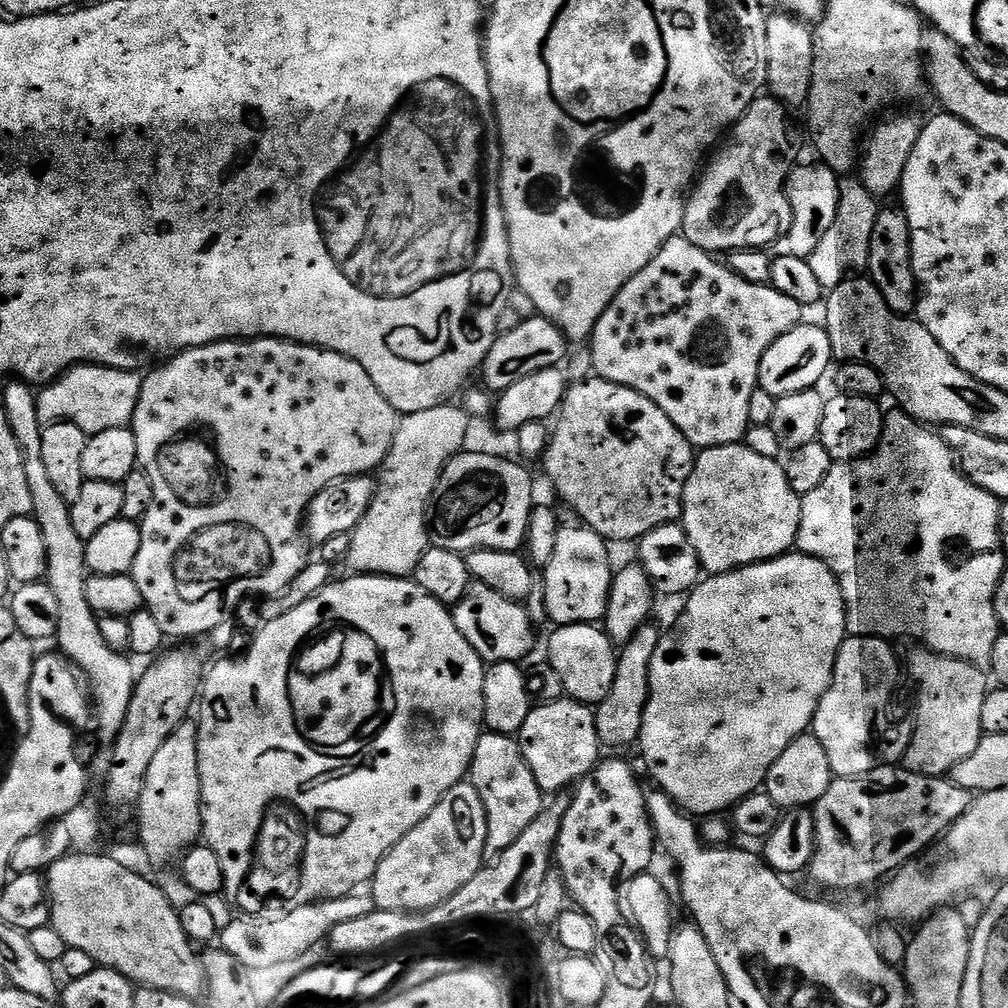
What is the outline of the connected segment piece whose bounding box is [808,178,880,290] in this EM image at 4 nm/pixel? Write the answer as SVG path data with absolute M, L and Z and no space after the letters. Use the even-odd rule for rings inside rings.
M843 179L840 183L840 202L835 222L822 236L818 247L808 261L823 289L831 290L847 279L850 270L865 269L869 260L870 235L880 206L871 192L865 190L857 179Z

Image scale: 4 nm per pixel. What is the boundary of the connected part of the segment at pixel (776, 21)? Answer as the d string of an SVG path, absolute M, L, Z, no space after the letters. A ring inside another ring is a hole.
M776 10L768 16L766 22L766 58L763 67L766 69L766 88L789 109L807 105L808 95L812 89L812 71L814 70L813 29L805 21L793 16L790 12Z

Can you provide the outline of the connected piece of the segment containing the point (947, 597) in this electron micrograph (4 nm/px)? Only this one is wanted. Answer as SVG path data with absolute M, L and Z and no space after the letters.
M903 410L888 412L884 422L884 432L873 451L859 459L833 463L830 474L822 478L822 486L810 490L800 502L800 525L796 535L795 551L806 556L818 558L838 578L844 605L848 611L848 631L853 636L869 634L888 634L884 632L909 632L920 640L925 640L931 651L943 656L953 656L956 660L969 660L971 664L984 666L992 659L994 642L1001 636L1000 619L996 616L996 587L1000 585L1002 574L1006 571L1004 556L1006 550L1000 541L1001 501L994 494L978 487L968 479L958 467L958 461L946 446L943 435L929 425L913 420Z

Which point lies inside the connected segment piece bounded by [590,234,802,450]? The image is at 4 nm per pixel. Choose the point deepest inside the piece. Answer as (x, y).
(687, 332)

